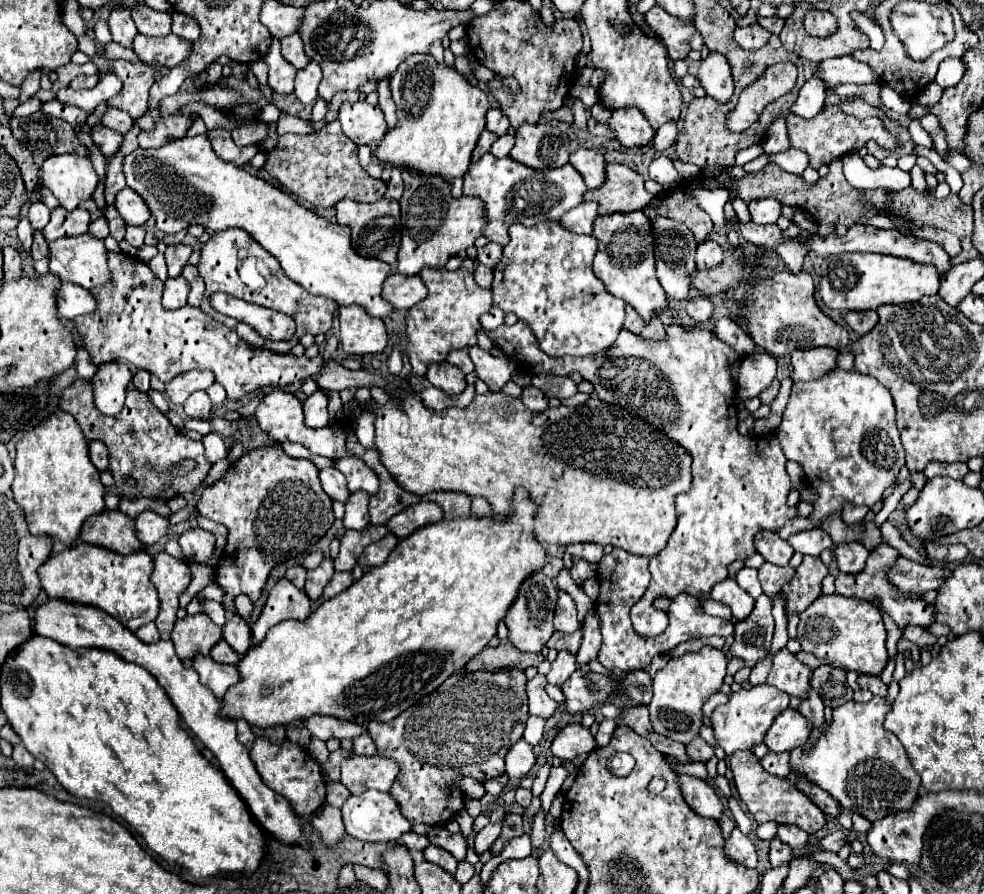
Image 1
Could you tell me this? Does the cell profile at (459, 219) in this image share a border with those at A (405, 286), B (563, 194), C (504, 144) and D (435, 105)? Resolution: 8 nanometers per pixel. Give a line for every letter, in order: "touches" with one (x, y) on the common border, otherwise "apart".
A: touches (405, 273)
B: touches (484, 202)
C: apart
D: touches (426, 172)

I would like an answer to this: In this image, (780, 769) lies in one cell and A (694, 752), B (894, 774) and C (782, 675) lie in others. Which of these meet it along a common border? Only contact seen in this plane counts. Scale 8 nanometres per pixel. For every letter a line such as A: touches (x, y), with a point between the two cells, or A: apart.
A: apart
B: touches (790, 763)
C: apart

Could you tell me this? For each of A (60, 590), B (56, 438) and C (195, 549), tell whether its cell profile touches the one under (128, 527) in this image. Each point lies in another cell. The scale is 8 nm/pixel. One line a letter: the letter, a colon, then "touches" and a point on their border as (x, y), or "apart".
A: touches (110, 549)
B: touches (88, 520)
C: apart

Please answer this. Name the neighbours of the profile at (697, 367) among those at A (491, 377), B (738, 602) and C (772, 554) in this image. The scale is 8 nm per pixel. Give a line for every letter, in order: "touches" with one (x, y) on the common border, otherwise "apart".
A: touches (512, 359)
B: touches (716, 583)
C: touches (757, 533)

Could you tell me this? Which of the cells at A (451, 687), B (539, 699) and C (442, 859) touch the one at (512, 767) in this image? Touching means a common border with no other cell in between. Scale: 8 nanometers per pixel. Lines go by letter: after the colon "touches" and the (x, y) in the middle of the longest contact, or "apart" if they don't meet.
A: touches (507, 752)
B: apart
C: apart

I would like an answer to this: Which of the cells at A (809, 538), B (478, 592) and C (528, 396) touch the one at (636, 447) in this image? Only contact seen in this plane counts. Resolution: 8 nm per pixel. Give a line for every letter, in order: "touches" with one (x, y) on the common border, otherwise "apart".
A: apart
B: touches (514, 511)
C: touches (530, 409)

